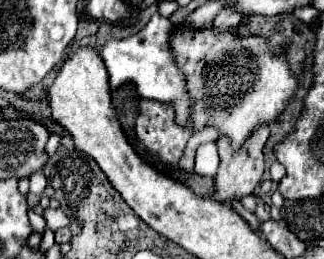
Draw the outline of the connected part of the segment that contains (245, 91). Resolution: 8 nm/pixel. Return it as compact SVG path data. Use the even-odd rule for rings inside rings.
M177 27L171 35L171 49L183 73L187 73L187 89L195 97L195 121L199 127L205 129L207 125L219 127L221 133L229 135L233 147L237 149L259 123L269 123L279 117L285 103L297 91L297 79L287 69L287 59L283 55L275 55L269 51L267 41L261 37L215 37L213 29L191 29L191 27Z

